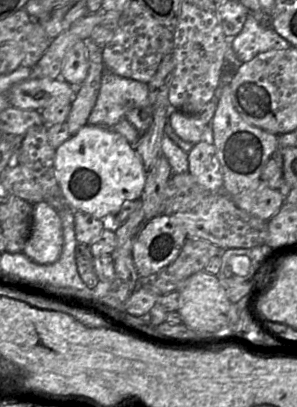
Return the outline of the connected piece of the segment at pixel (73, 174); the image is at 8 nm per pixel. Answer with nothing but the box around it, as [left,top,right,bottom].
[55,124,147,219]

